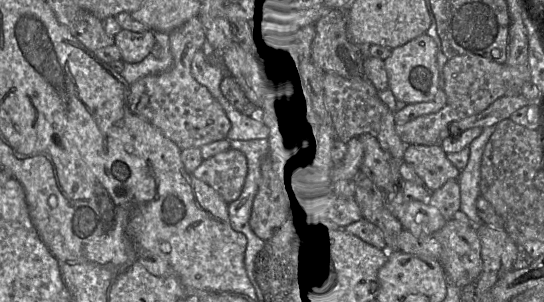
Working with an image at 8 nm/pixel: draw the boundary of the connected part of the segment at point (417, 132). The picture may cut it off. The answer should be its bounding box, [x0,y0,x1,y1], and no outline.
[395,104,460,145]

